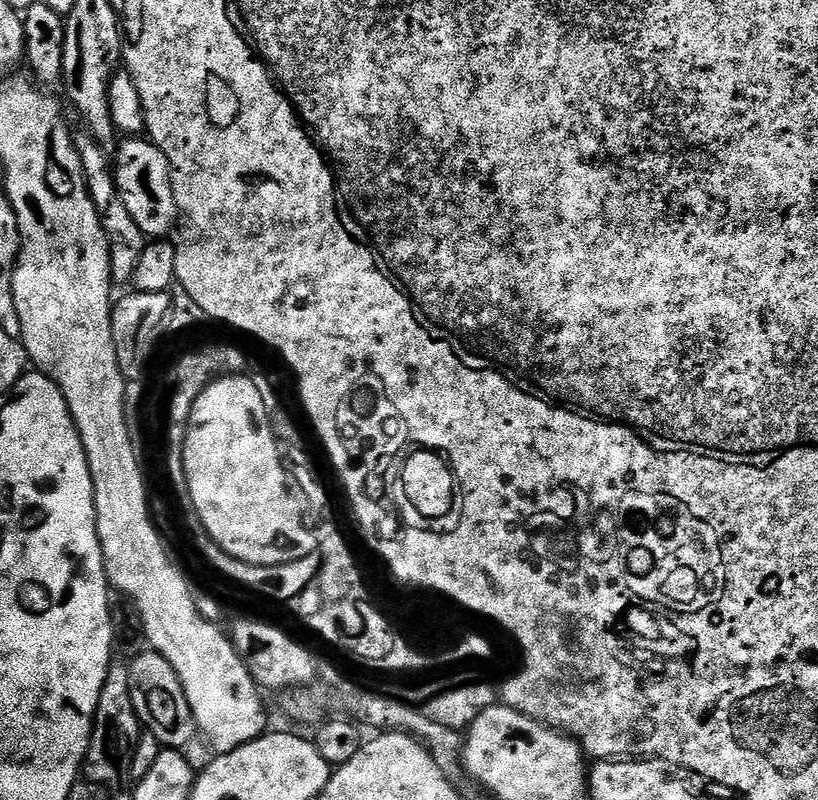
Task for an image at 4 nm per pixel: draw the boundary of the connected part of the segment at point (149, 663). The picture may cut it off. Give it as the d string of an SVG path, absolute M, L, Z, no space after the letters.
M145 650L136 661L133 659L130 665L130 694L133 695L134 710L141 725L156 735L161 745L183 749L183 744L194 736L194 721L190 706L186 702L186 694L182 690L182 682L178 674L174 674L174 666L170 666L166 658L151 650Z

